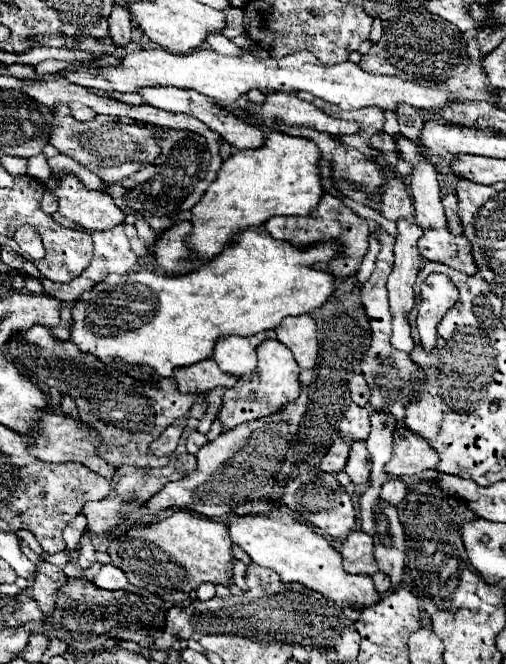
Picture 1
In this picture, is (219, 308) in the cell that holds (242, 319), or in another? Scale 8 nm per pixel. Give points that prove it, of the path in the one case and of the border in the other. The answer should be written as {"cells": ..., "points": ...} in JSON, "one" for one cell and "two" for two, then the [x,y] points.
{"cells":"one","points":[[232,314]]}

